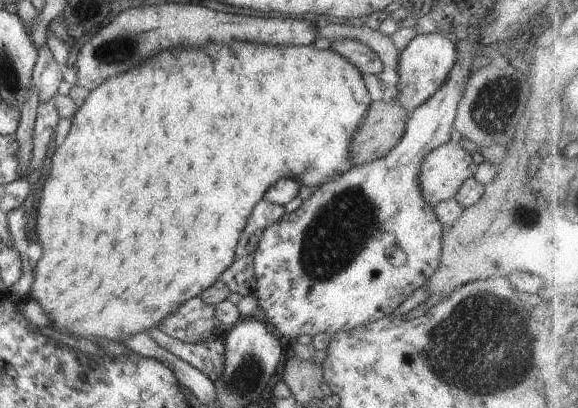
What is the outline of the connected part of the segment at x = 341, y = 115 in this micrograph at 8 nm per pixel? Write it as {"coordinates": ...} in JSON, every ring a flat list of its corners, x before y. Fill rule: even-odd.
{"coordinates":[[231,40,225,44,207,42,203,48,175,48,165,50,129,72,117,74,89,91,83,105,72,116,72,125,63,144,56,146,51,158,51,170,43,184,39,198,35,232,42,244,43,255,33,267,34,281,28,299,37,300,49,317,49,326,71,334,107,340,123,340,129,334,156,327,169,313,198,297,235,260,236,246,249,218,249,210,263,199,263,194,275,180,294,178,306,186,321,186,336,177,341,163,350,164,348,148,369,105,369,92,362,74,347,59,333,49,319,49,315,45,263,46,255,42]]}

